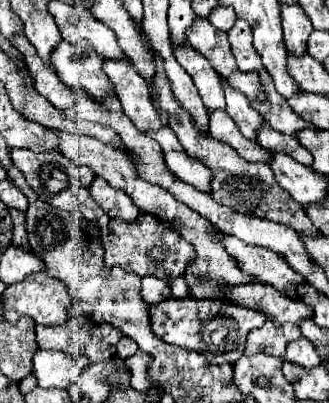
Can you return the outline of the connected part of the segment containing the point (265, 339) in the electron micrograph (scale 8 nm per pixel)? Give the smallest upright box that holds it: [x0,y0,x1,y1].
[245,321,301,359]

